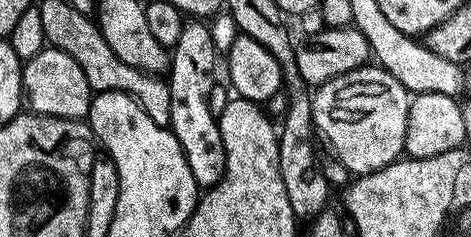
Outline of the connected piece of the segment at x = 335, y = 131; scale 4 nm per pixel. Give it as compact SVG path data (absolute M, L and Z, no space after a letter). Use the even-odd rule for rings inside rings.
M380 66L355 68L312 92L312 123L356 176L367 176L401 159L410 93Z

